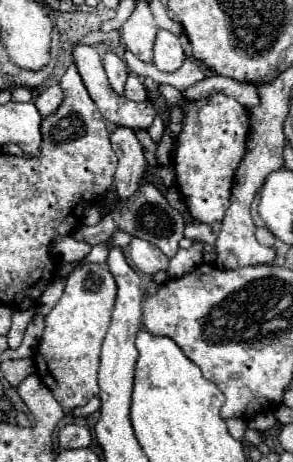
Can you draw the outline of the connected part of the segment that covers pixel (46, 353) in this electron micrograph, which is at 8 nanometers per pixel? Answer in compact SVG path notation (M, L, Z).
M85 264L69 276L61 300L45 316L45 332L35 352L35 364L39 378L53 392L55 400L67 414L77 406L85 406L93 396L99 394L99 352L111 322L115 298L117 284L109 268L105 264Z

